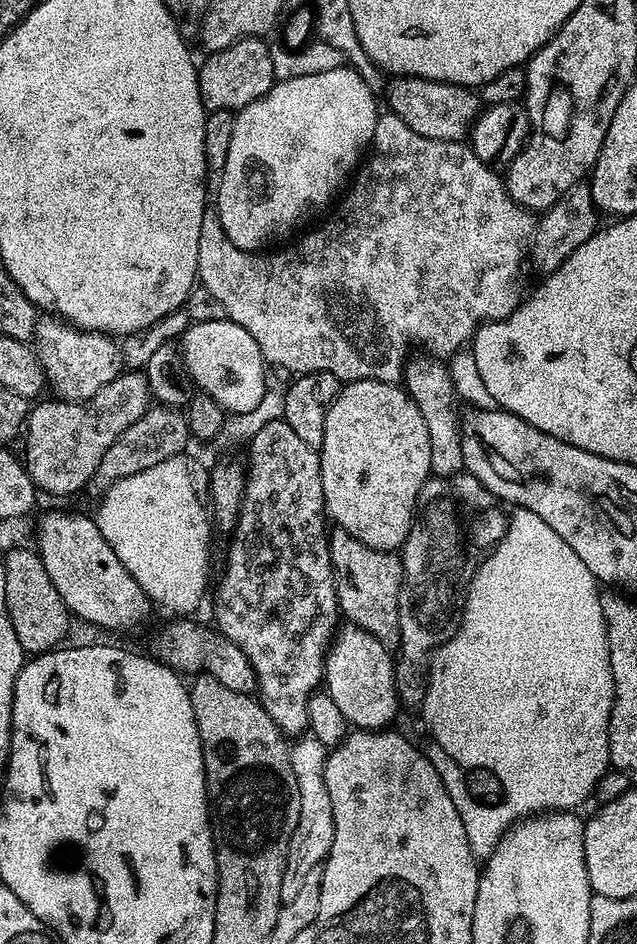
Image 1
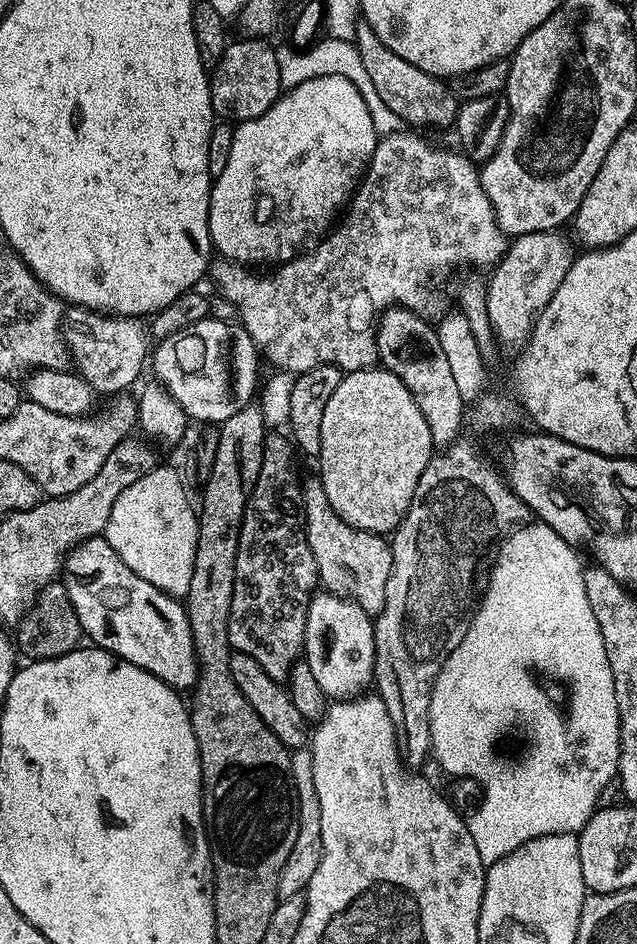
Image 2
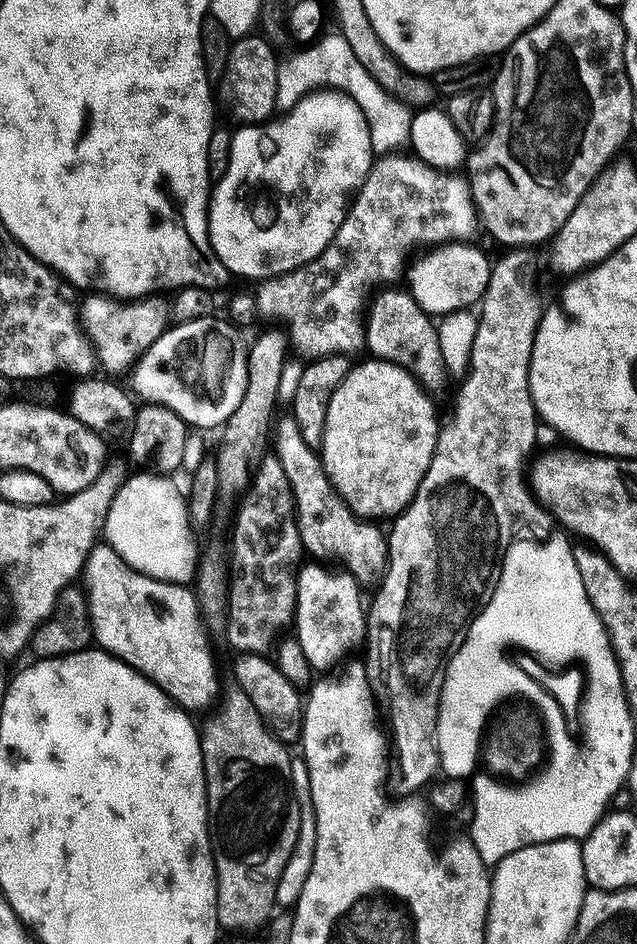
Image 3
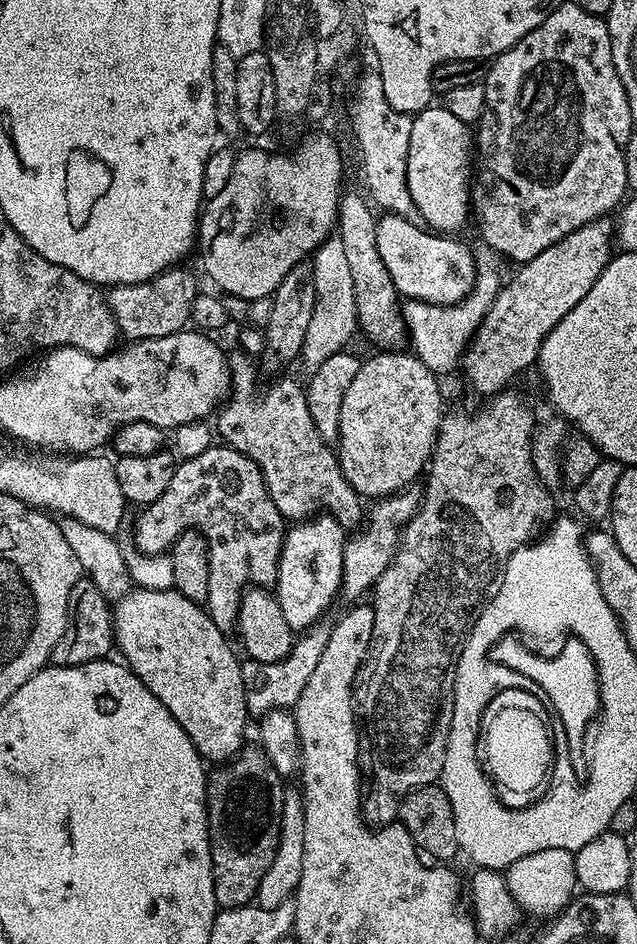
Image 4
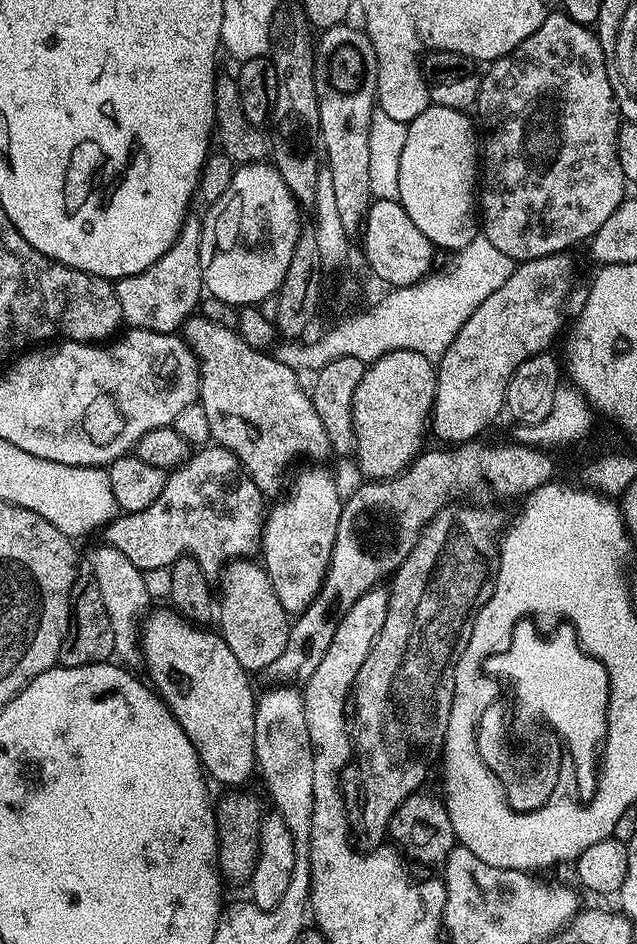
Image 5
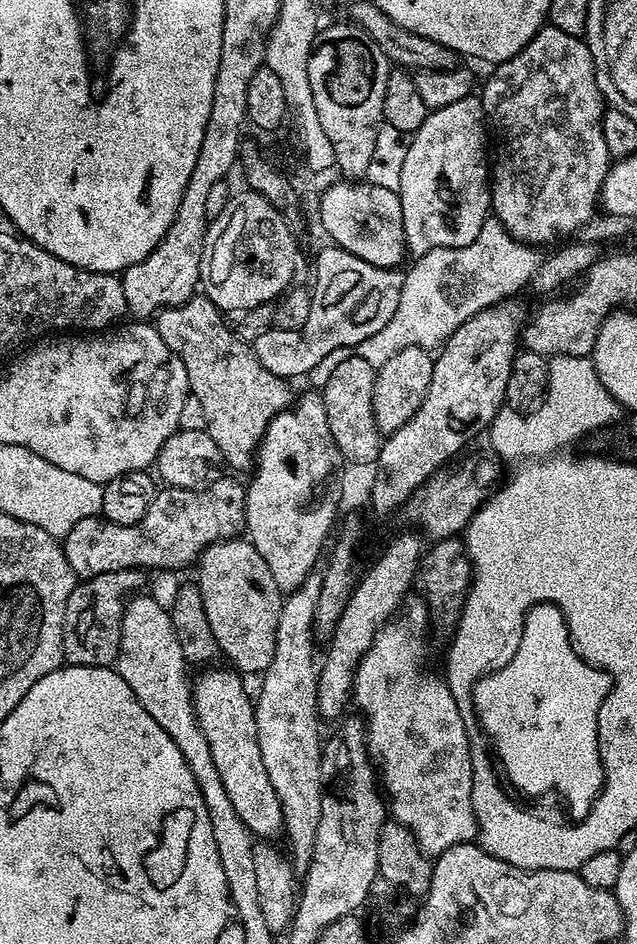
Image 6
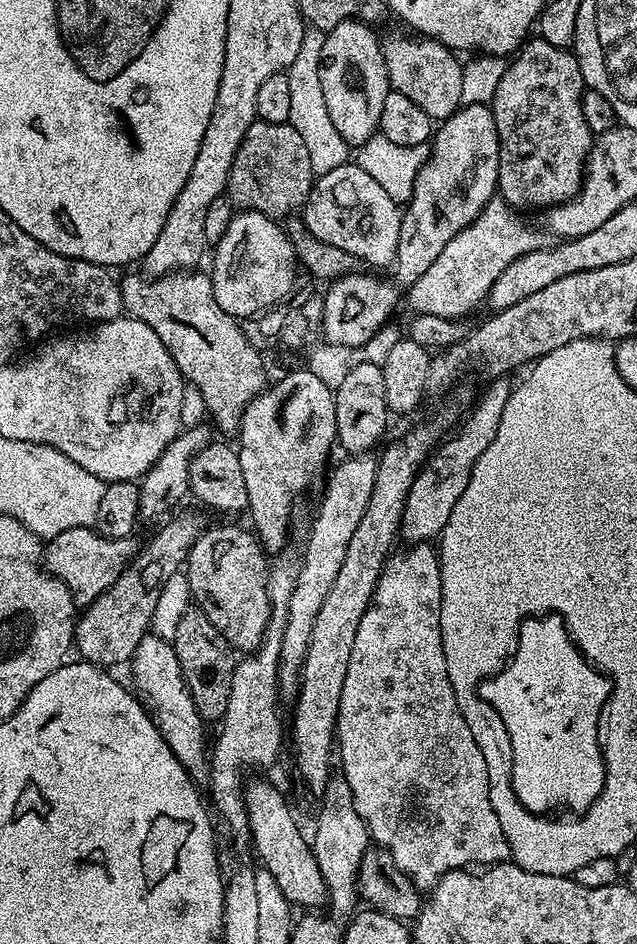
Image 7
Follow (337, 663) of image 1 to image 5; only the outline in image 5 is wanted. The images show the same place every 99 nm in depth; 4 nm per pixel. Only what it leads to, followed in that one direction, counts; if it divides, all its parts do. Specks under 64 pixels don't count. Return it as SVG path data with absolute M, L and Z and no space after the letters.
M308 468L296 476L292 493L267 509L262 533L262 563L278 602L289 614L299 614L314 602L334 550L334 534L338 534L338 518L344 500L336 485L336 477L324 468Z

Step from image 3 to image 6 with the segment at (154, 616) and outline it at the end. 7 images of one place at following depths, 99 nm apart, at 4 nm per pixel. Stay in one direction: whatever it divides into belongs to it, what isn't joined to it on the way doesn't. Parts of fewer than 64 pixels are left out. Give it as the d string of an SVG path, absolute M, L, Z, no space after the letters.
M220 666L201 671L204 673L191 685L197 722L206 736L215 769L239 818L253 837L272 842L284 831L282 802L278 802L278 794L274 794L274 786L262 762L262 750L258 750L254 700L244 689L245 677L241 673L228 666L216 667Z

